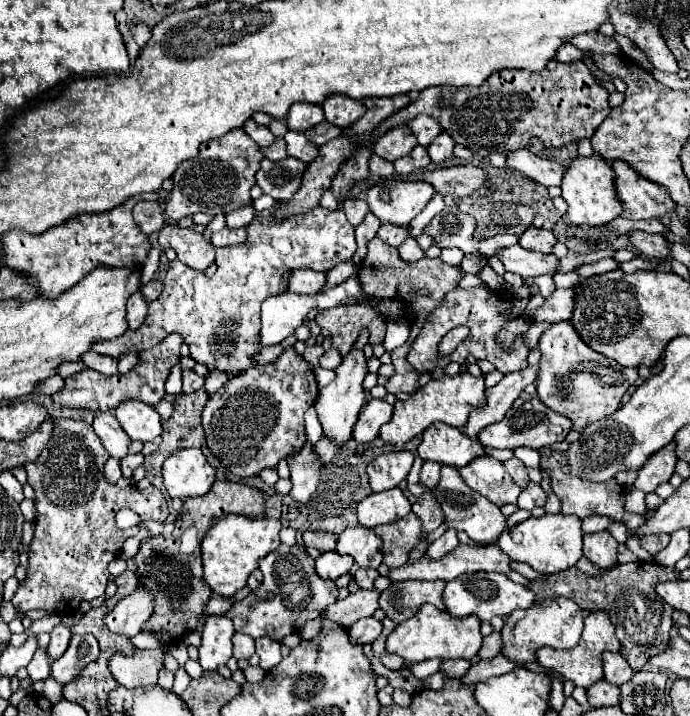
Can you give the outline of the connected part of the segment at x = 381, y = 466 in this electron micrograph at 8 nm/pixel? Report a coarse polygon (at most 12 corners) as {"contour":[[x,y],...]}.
{"contour":[[409,451],[379,455],[367,465],[371,489],[397,487],[411,471]]}

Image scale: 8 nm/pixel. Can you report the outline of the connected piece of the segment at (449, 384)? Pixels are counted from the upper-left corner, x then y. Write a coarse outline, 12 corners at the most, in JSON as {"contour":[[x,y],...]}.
{"contour":[[463,371],[395,401],[381,439],[403,445],[431,423],[463,427],[485,381]]}

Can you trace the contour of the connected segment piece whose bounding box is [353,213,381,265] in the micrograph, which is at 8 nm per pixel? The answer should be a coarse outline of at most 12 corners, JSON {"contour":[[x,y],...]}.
{"contour":[[375,215],[365,217],[355,227],[357,251],[355,265],[361,265],[367,243],[377,235],[381,221]]}

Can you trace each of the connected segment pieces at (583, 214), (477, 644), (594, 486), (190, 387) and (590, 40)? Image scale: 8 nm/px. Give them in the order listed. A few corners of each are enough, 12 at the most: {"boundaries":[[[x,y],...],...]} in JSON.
{"boundaries":[[[597,153],[565,171],[573,225],[603,227],[623,213],[615,171]],[[423,605],[387,637],[407,665],[473,659],[479,619]],[[563,455],[541,461],[551,473],[561,513],[605,515],[631,531],[643,515],[625,511],[625,489],[561,471]],[[183,371],[183,393],[195,393],[205,379],[195,371]],[[597,31],[573,35],[569,43],[595,53],[619,53],[615,39]]]}

